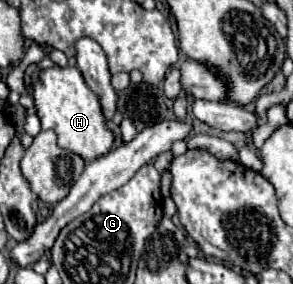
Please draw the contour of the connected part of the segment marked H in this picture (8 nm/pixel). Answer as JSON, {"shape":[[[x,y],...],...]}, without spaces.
{"shape":[[[78,67],[44,69],[34,83],[34,105],[38,109],[36,115],[42,123],[42,129],[56,131],[58,145],[62,149],[80,155],[84,161],[98,159],[112,149],[116,133],[108,127],[102,103],[98,95],[86,85]]]}

